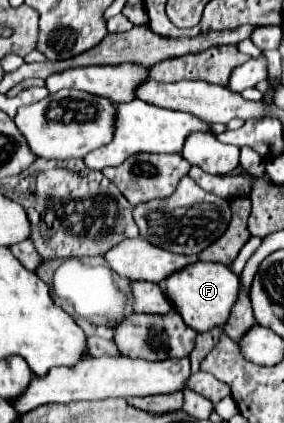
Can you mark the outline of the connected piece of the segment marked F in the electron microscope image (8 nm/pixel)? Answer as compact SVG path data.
M195 261L167 275L165 281L159 283L159 287L163 289L171 305L181 313L185 323L201 333L213 327L221 327L227 321L229 309L237 301L239 277L227 265L215 263L215 261Z

